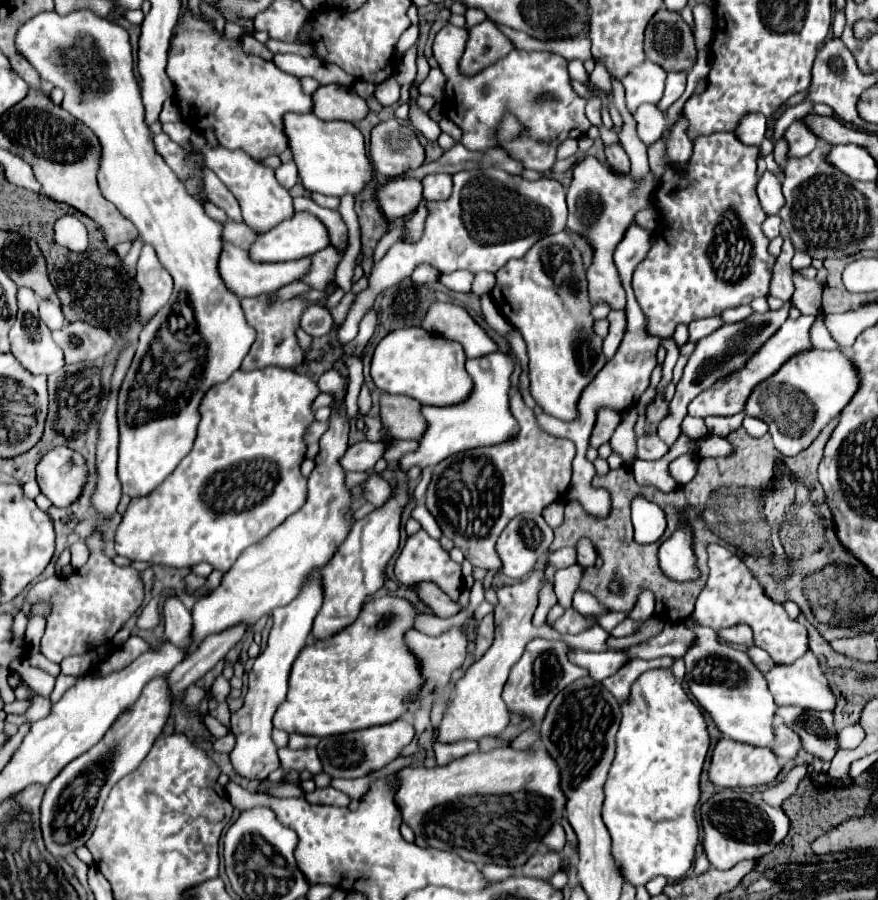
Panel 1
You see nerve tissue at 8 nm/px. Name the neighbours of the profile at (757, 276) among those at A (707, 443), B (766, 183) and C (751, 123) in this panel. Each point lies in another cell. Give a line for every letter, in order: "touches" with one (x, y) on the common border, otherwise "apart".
A: apart
B: touches (759, 200)
C: touches (744, 143)

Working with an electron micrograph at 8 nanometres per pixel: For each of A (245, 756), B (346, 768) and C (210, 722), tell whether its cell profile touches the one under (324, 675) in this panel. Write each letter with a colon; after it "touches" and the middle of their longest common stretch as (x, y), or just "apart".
A: touches (288, 681)
B: touches (363, 728)
C: apart

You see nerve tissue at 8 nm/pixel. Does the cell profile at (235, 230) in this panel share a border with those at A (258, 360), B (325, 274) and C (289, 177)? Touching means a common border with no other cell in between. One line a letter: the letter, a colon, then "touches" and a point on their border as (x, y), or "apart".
A: apart
B: apart
C: apart

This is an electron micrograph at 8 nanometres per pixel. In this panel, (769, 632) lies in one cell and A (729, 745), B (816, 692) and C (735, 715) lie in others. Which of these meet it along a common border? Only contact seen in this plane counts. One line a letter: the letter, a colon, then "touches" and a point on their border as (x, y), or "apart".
A: apart
B: touches (792, 662)
C: touches (702, 626)

